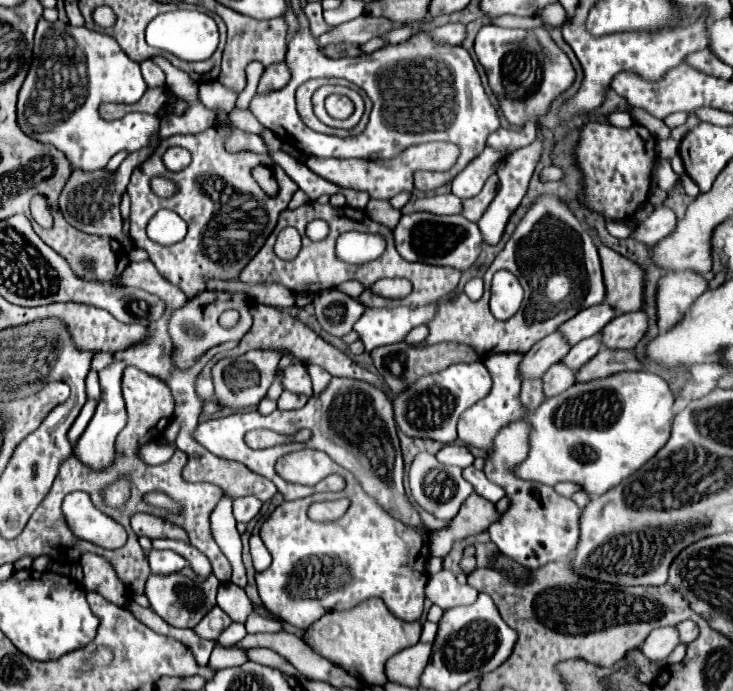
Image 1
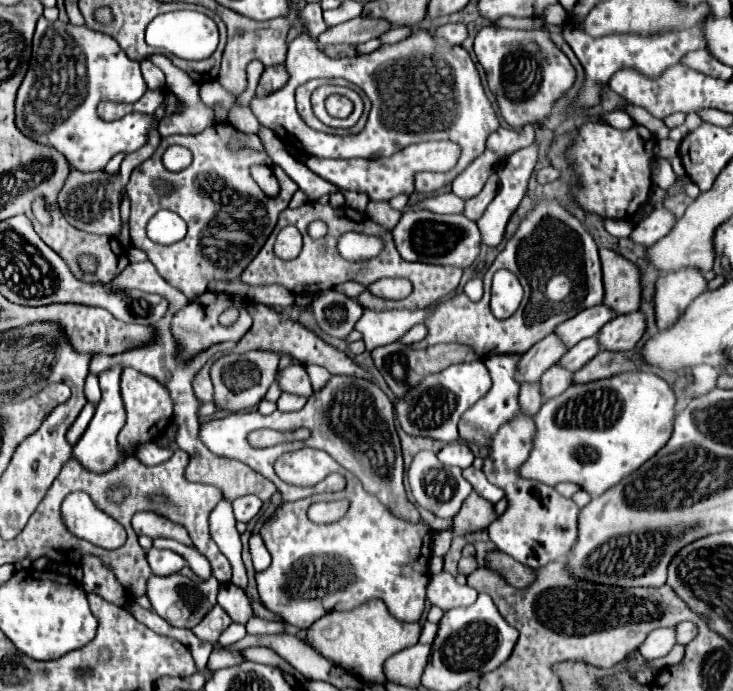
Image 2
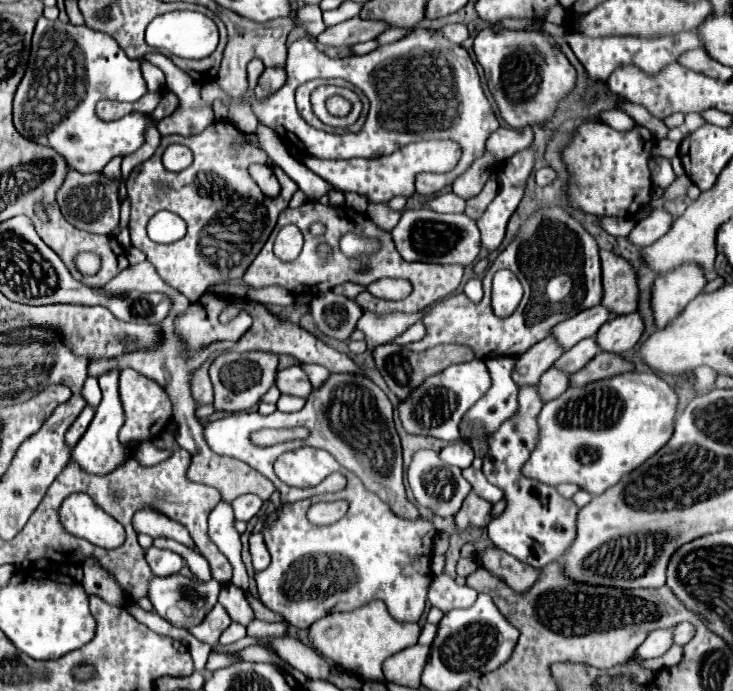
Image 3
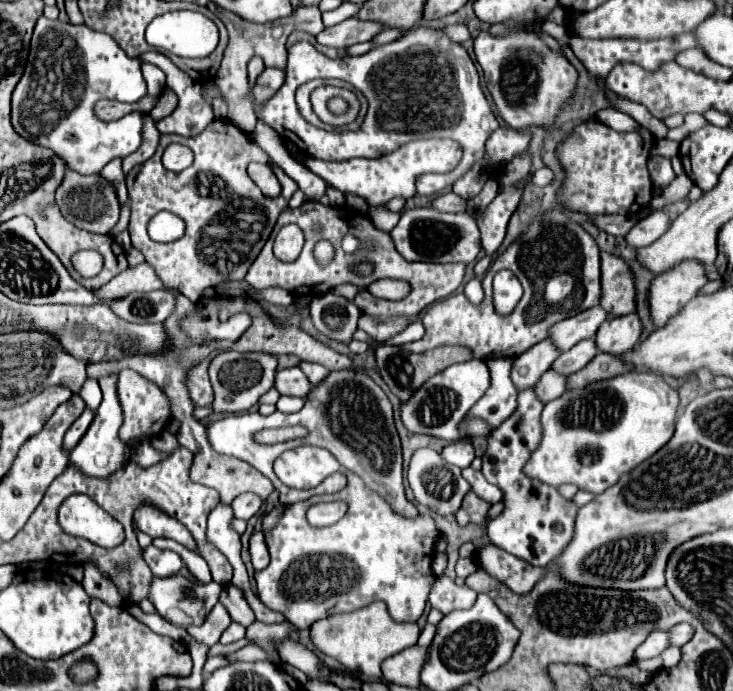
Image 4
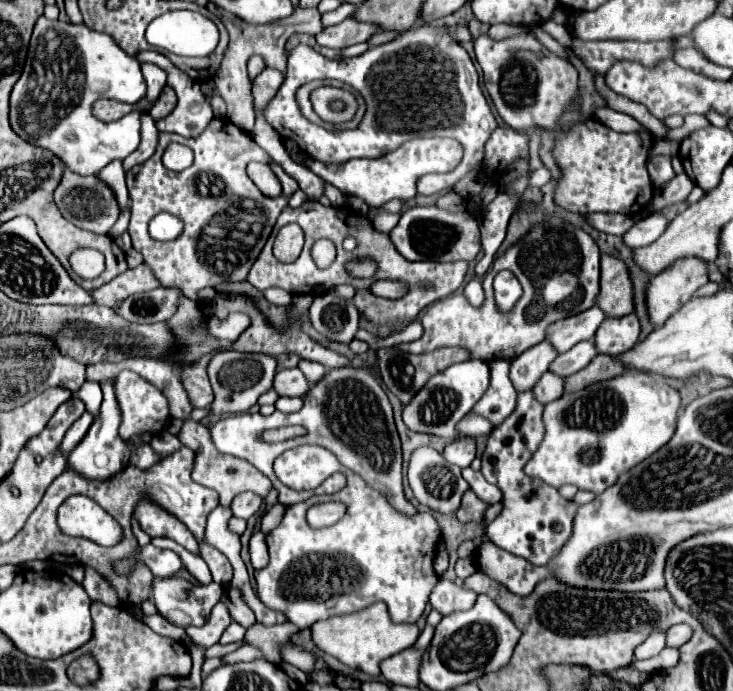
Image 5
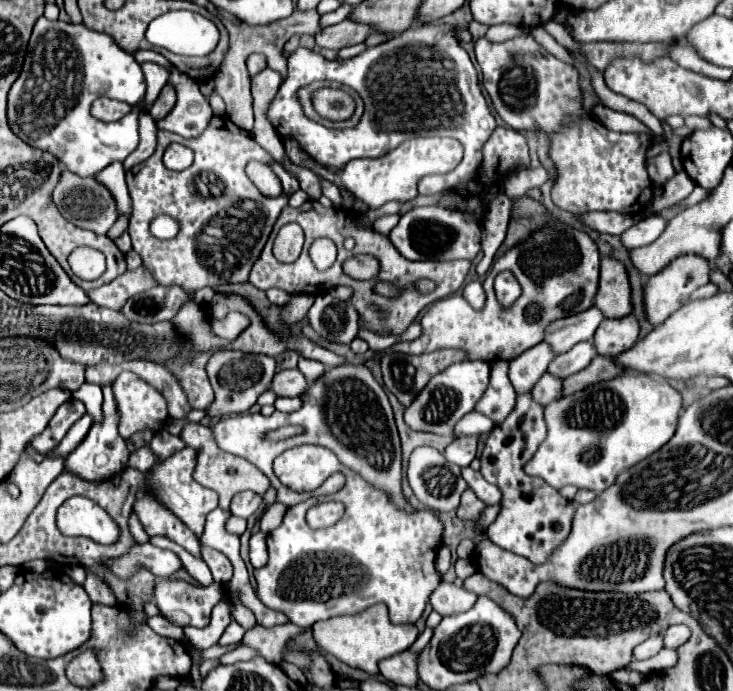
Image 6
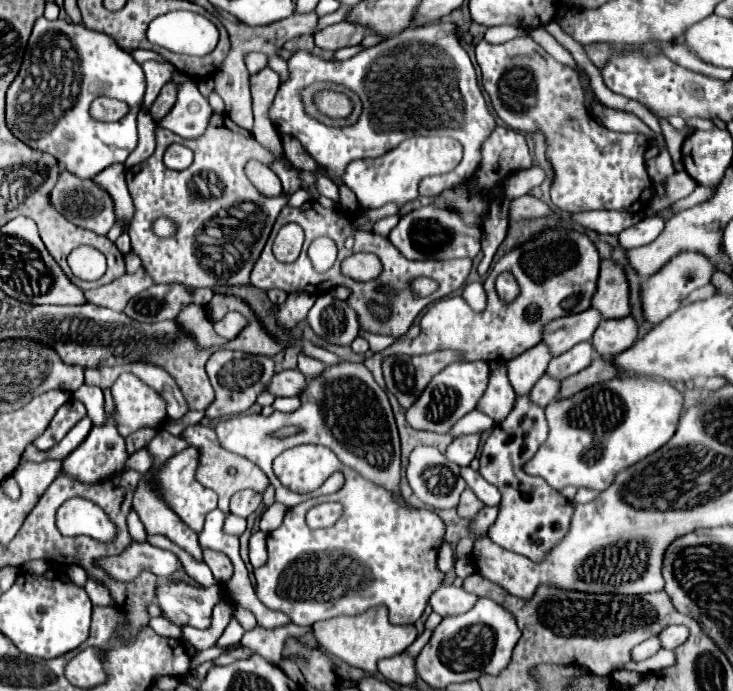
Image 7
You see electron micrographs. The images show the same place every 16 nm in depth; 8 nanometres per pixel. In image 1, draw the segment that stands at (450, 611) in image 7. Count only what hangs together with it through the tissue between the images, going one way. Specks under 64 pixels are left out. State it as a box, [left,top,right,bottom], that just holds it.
[426,568,478,608]

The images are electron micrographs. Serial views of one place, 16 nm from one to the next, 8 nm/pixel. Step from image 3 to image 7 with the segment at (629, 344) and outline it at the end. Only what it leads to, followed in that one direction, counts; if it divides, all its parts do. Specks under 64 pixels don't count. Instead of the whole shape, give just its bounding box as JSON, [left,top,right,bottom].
[592,316,638,358]

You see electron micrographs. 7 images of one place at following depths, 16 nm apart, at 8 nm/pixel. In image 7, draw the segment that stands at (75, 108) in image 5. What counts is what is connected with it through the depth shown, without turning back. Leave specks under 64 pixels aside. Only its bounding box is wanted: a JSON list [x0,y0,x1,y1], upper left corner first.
[6,16,146,178]

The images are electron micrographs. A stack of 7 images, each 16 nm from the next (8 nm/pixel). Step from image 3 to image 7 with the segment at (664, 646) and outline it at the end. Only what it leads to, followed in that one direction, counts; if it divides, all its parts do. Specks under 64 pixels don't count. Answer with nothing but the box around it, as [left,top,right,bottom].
[632,636,662,660]

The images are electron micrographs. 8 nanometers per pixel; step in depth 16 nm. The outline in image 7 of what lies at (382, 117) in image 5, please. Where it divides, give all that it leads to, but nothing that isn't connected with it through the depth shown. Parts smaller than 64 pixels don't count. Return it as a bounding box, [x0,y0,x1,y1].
[268,22,496,212]

